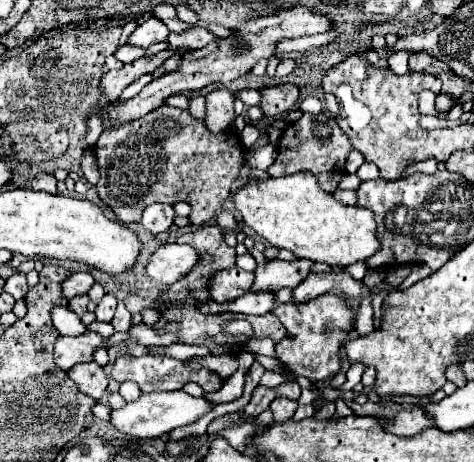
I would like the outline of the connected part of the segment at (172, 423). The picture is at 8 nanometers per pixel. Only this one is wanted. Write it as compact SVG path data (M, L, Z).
M170 391L170 393L142 393L138 401L126 403L120 409L112 409L110 423L114 429L138 437L138 439L158 439L162 433L168 433L176 427L190 425L198 421L204 413L208 413L212 405L202 397L192 397L186 391Z

